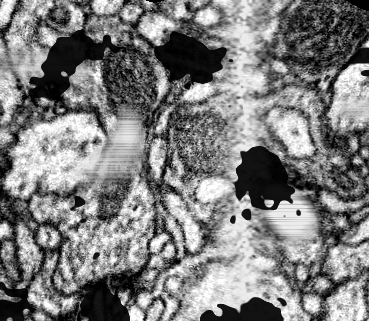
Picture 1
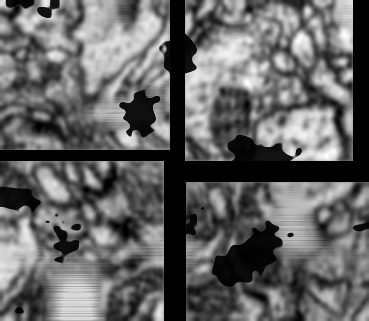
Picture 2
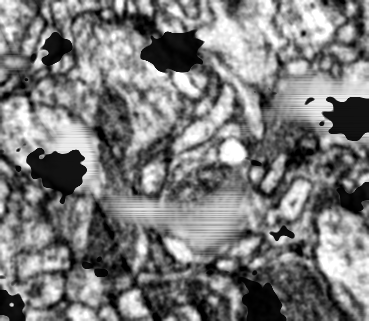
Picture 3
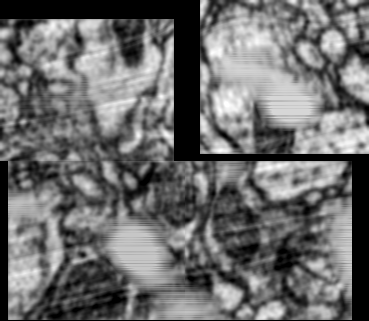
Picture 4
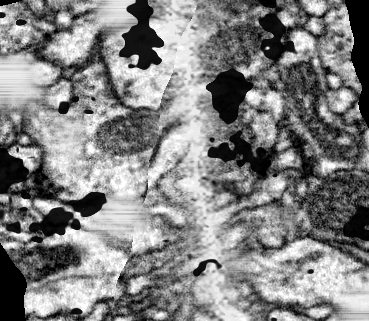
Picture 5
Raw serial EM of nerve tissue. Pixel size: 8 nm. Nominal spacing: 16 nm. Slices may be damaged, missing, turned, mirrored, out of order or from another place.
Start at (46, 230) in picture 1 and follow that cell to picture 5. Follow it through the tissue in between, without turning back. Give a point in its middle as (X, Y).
(58, 96)

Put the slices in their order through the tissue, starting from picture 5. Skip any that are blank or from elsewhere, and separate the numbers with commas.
5, 4, 2, 3, 1

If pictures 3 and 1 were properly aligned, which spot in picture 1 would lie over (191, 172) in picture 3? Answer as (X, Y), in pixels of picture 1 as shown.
(183, 165)

